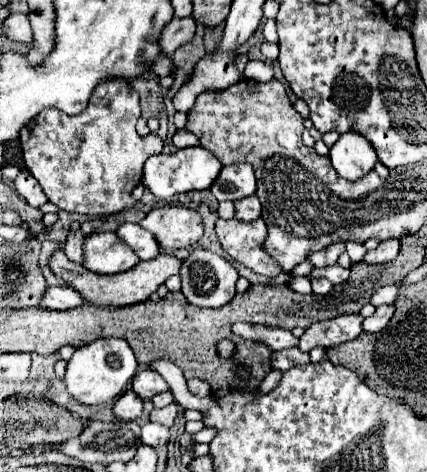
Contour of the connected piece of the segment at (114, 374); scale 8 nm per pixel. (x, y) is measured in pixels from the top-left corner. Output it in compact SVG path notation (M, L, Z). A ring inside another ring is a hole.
M100 338L100 340L94 340L92 344L82 346L74 352L74 356L70 358L68 368L66 368L64 384L66 384L68 394L74 396L78 402L104 404L104 402L116 400L122 394L122 390L126 388L126 384L134 376L136 368L138 368L136 356L126 340Z

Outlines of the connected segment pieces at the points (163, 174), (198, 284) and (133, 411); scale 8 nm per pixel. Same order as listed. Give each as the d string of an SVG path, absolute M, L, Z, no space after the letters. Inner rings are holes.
M194 146L194 148L182 148L170 156L166 154L156 154L152 158L146 160L144 164L144 174L142 174L142 184L160 200L168 200L176 194L182 192L190 192L190 190L208 190L212 186L212 182L216 180L216 176L220 174L220 160L216 160L216 156L212 156L212 152L208 152L202 146Z
M196 248L190 252L188 258L182 260L180 278L182 278L182 294L186 296L188 304L202 306L202 308L220 308L234 298L238 272L224 256L204 250L204 248Z
M126 390L112 406L114 418L118 422L130 422L138 420L142 416L142 400L134 390Z

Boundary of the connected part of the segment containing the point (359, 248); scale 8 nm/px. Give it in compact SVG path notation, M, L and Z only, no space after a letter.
M348 241L345 245L348 249L348 255L350 256L352 263L357 264L361 262L367 252L365 246L353 241Z

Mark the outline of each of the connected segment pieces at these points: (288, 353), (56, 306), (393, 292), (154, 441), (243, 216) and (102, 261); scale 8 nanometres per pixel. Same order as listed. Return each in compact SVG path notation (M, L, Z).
M290 348L290 350L280 350L280 352L272 352L272 368L286 372L294 366L302 366L308 364L310 356L306 352L300 352L298 348Z
M56 286L56 288L48 288L48 292L44 292L38 306L46 308L46 310L70 310L70 308L78 308L80 304L84 304L84 302L74 288Z
M384 286L384 288L378 288L374 294L372 294L372 304L374 306L382 306L382 304L394 304L398 296L398 288L396 286Z
M148 422L148 424L142 426L142 434L140 434L142 444L162 446L162 444L168 444L168 438L170 438L170 432L168 432L168 428L164 428L162 424Z
M248 196L244 200L236 200L236 220L240 222L252 222L252 220L258 220L260 214L262 214L262 206L260 206L260 200L256 196Z
M114 232L90 234L84 238L82 266L96 274L118 274L138 264L138 256Z

